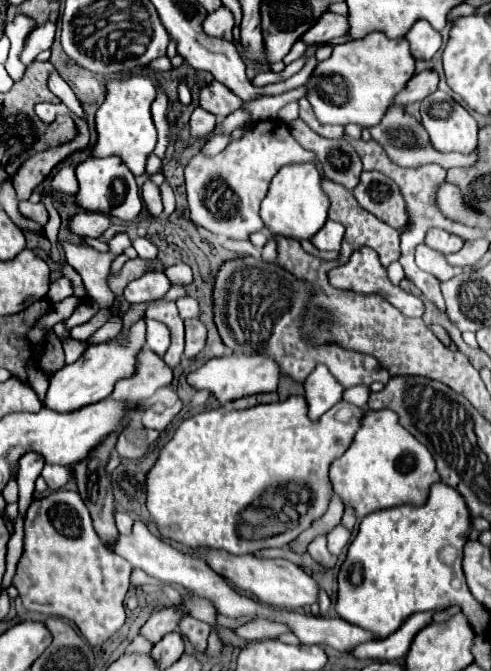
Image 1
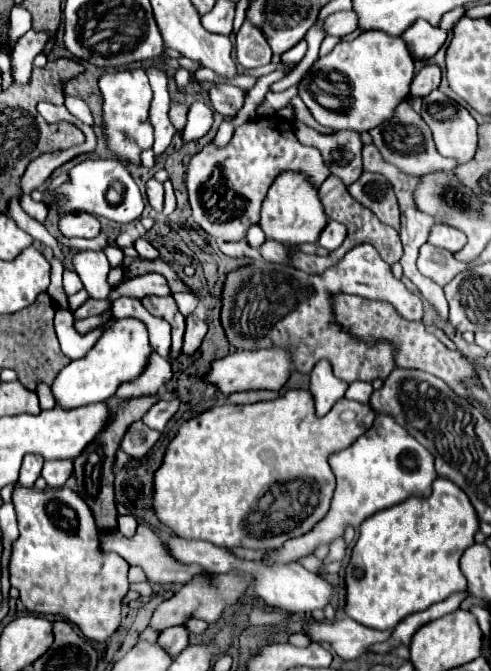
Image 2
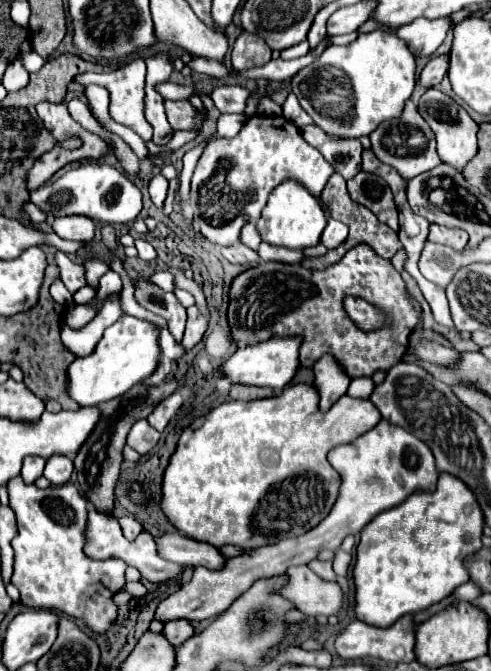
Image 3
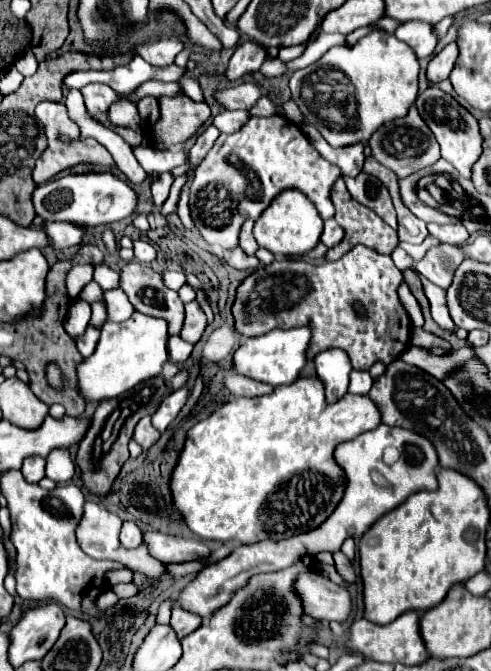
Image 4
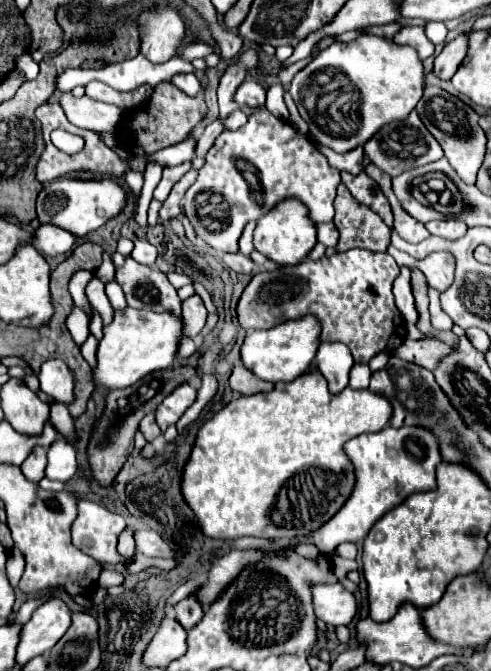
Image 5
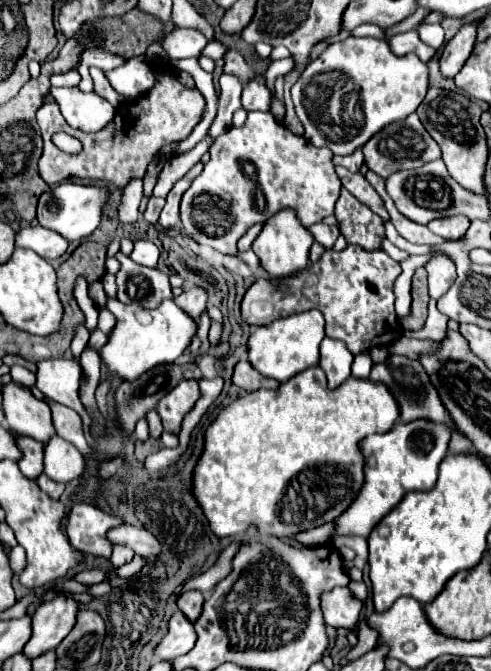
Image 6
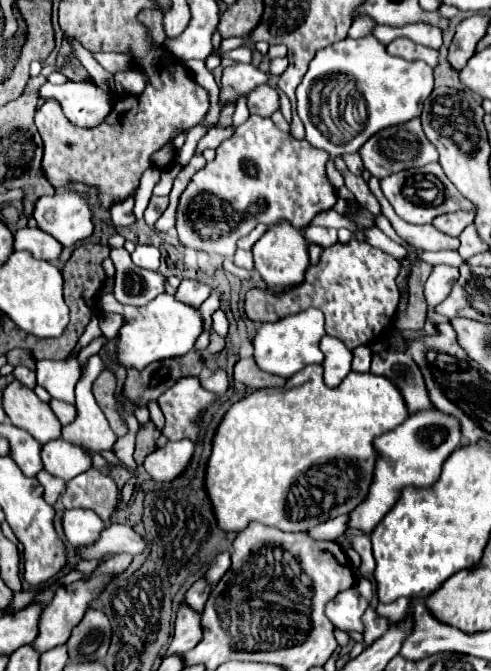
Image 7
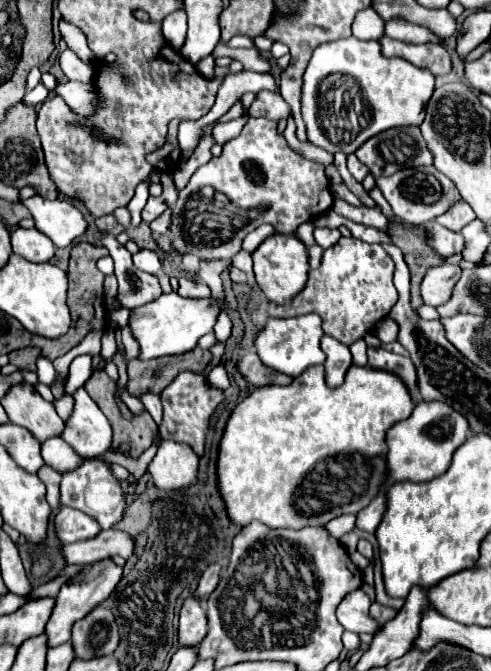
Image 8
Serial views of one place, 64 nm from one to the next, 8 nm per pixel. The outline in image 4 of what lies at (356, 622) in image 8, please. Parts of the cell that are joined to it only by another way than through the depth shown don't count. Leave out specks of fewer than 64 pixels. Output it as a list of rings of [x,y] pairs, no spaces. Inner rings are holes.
[[[318,572],[300,574],[294,582],[296,594],[302,598],[306,614],[316,620],[344,620],[350,614],[348,592]]]

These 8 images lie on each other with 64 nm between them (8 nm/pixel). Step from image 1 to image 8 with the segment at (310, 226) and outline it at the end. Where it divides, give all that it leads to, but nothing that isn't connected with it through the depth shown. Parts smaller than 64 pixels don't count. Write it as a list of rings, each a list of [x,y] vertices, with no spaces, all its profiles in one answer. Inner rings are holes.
[[[276,232],[276,234],[268,236],[268,240],[264,240],[252,252],[252,258],[254,258],[256,282],[260,284],[264,296],[270,302],[276,302],[276,304],[290,302],[292,296],[296,296],[308,280],[308,248],[296,234]]]

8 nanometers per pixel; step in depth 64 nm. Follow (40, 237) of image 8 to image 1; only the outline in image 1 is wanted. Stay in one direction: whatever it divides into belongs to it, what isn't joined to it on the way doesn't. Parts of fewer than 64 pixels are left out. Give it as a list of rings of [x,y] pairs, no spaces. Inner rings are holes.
[[[78,212],[70,222],[70,232],[80,238],[100,238],[110,226],[108,216],[100,216],[96,212]]]

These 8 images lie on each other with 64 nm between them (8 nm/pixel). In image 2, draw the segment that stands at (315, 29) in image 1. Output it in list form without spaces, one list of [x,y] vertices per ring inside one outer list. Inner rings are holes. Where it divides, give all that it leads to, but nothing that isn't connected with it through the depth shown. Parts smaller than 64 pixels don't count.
[[[352,10],[348,12],[336,12],[324,18],[324,32],[328,36],[346,36],[356,30],[356,14]]]

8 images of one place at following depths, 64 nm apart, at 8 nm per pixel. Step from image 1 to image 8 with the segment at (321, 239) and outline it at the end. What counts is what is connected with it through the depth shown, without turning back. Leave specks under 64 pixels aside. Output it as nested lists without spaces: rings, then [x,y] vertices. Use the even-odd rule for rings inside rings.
[[[316,228],[314,230],[314,240],[316,244],[320,244],[322,248],[330,248],[338,242],[340,232],[338,230],[330,230],[330,228]]]

